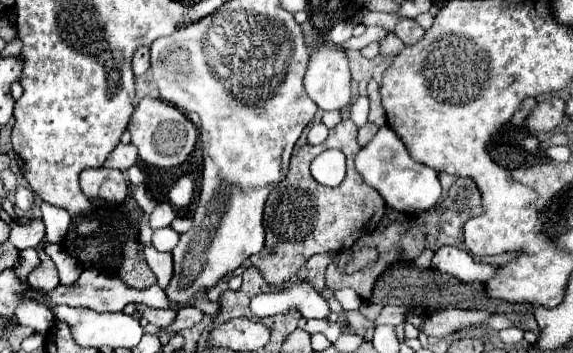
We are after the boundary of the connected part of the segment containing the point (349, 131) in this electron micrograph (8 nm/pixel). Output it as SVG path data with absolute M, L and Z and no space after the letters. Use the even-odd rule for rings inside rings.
M346 119L338 123L334 129L330 129L330 137L322 145L300 147L298 153L292 155L286 179L268 195L264 209L266 245L258 255L250 257L254 267L260 269L262 277L268 283L290 281L312 255L350 249L358 237L374 231L376 225L380 223L386 203L380 197L380 193L372 189L368 183L364 183L364 179L354 169L354 157L360 151L356 133L358 127L350 119ZM332 147L342 149L348 159L348 175L344 183L334 189L320 185L310 175L310 161L324 149ZM280 235L292 235L292 239Z

